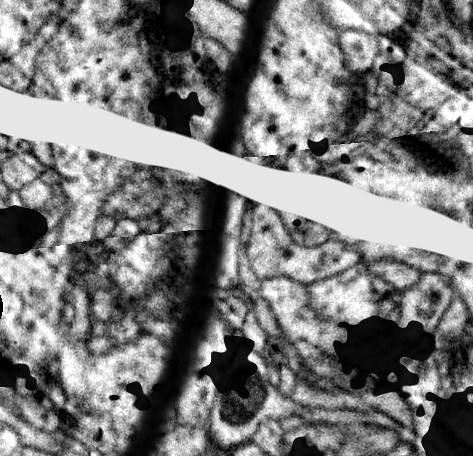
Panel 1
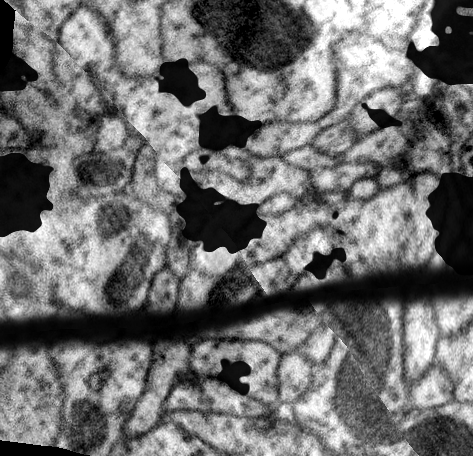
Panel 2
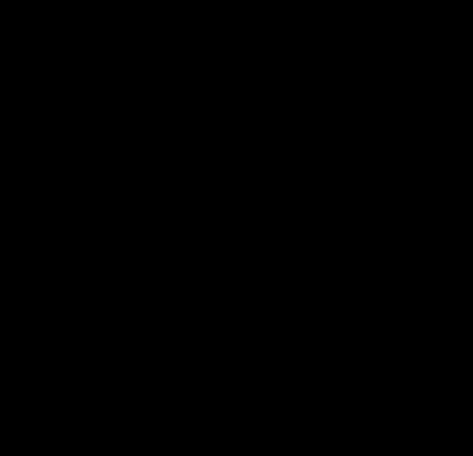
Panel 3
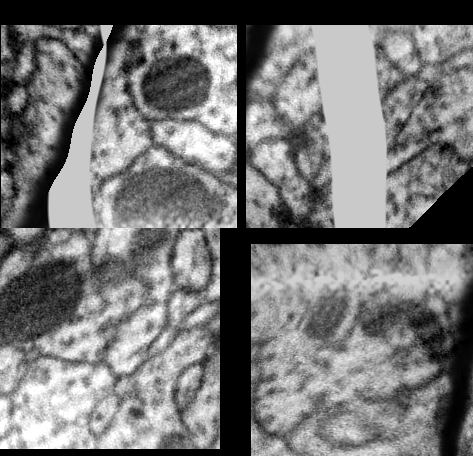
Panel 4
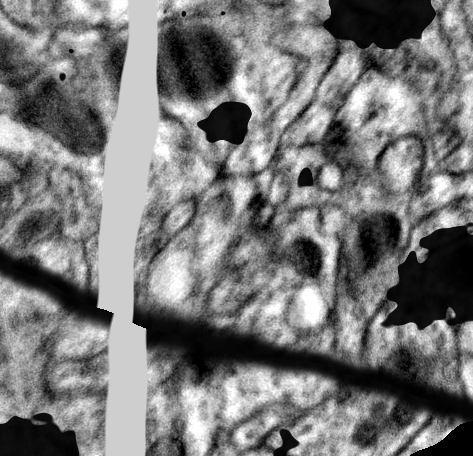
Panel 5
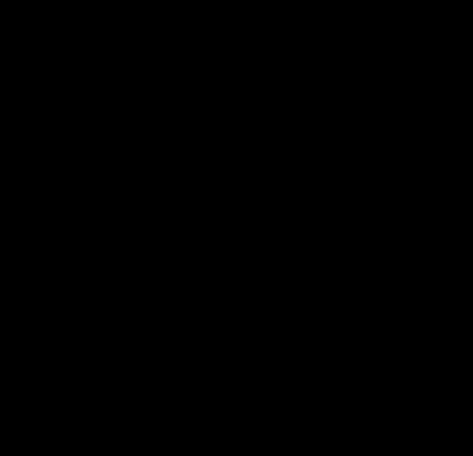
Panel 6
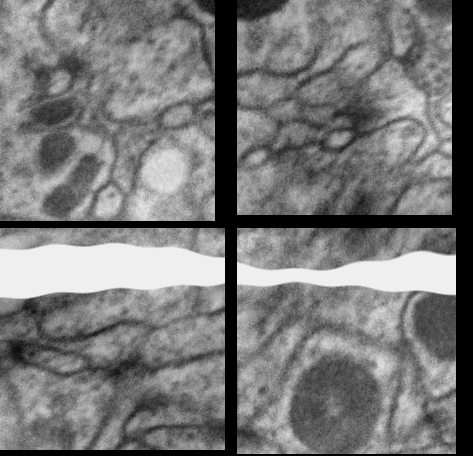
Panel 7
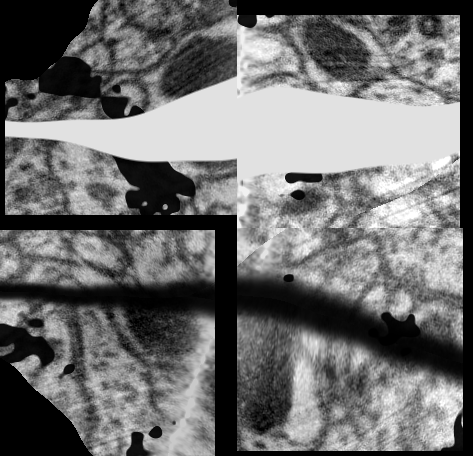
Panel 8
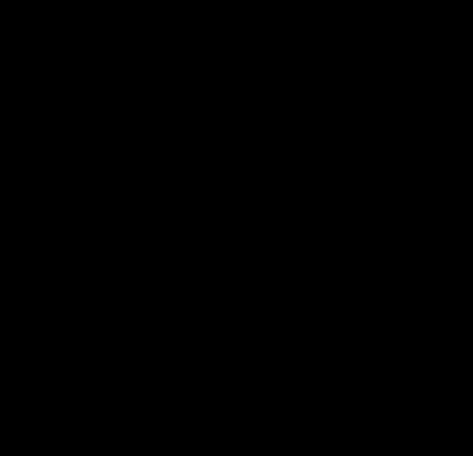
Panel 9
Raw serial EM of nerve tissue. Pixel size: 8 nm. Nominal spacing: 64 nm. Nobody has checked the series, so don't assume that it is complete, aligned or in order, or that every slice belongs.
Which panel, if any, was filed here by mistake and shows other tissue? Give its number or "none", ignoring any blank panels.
1

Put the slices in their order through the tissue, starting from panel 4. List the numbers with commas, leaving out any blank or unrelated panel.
4, 2, 7, 5, 8

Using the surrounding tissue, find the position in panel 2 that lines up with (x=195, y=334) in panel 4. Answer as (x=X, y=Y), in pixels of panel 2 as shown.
(x=313, y=175)

